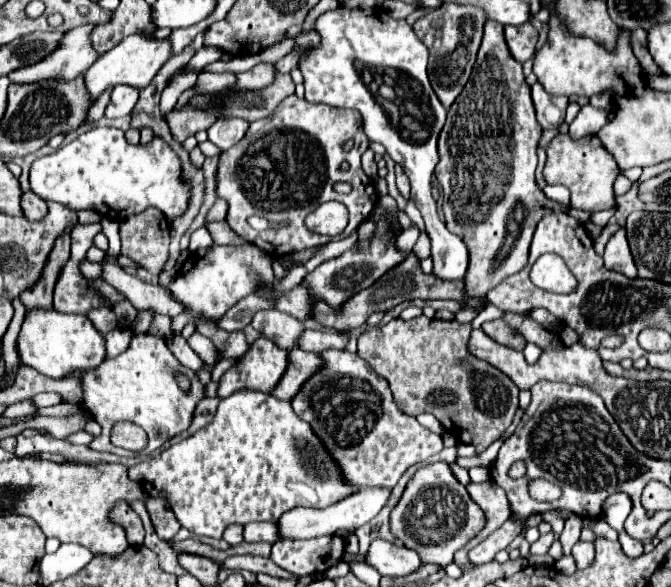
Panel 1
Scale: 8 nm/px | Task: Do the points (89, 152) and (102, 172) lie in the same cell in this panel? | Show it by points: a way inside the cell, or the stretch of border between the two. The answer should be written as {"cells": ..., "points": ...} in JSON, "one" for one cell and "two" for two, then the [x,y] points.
{"cells":"one","points":[[99,172]]}

